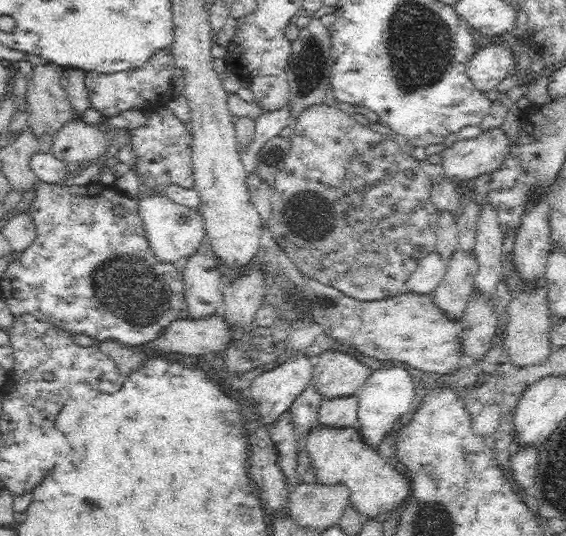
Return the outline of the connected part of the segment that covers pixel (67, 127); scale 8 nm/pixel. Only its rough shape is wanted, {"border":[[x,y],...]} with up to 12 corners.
{"border":[[77,117],[55,131],[51,153],[81,168],[103,155],[107,131]]}

